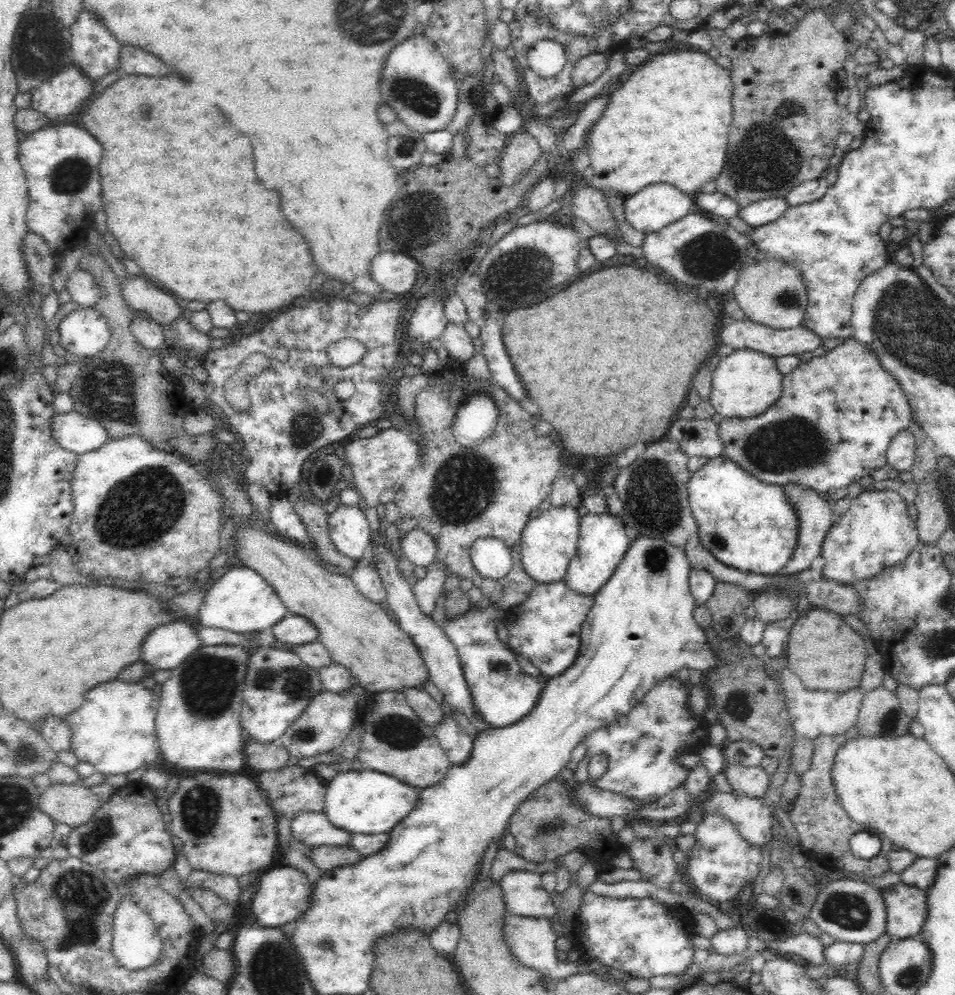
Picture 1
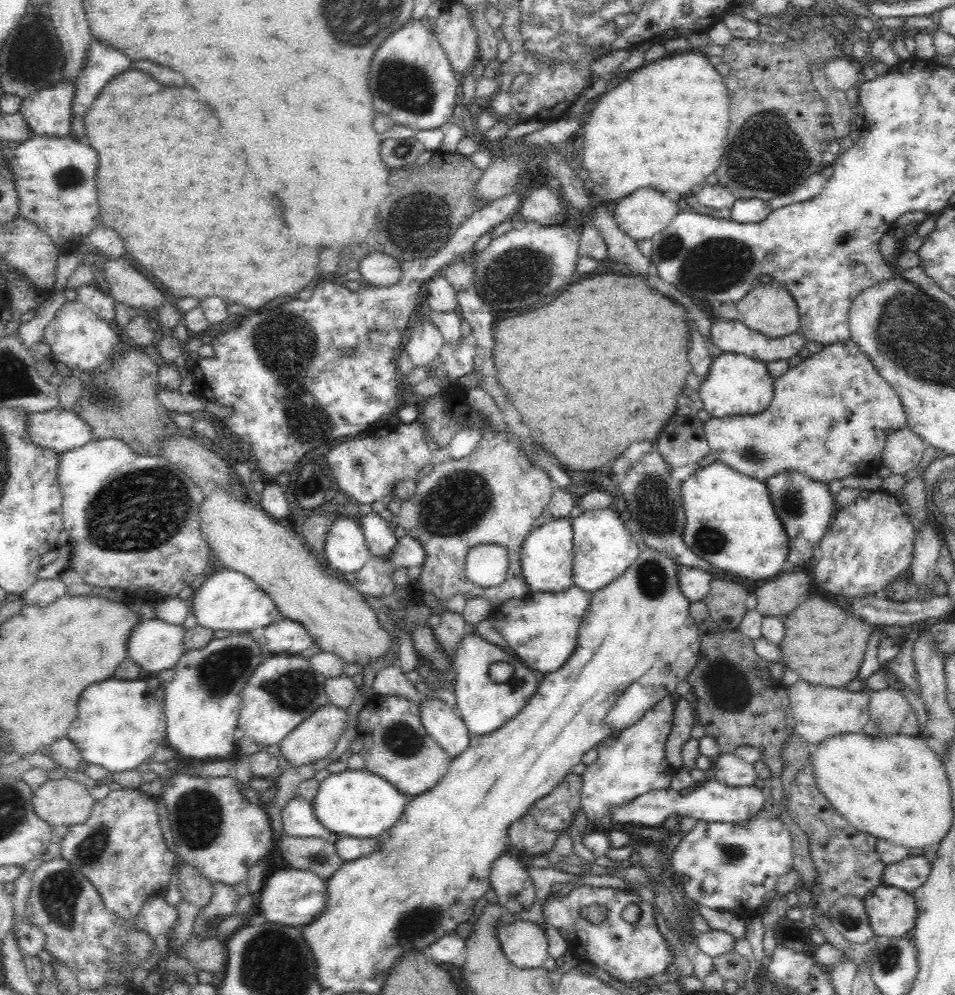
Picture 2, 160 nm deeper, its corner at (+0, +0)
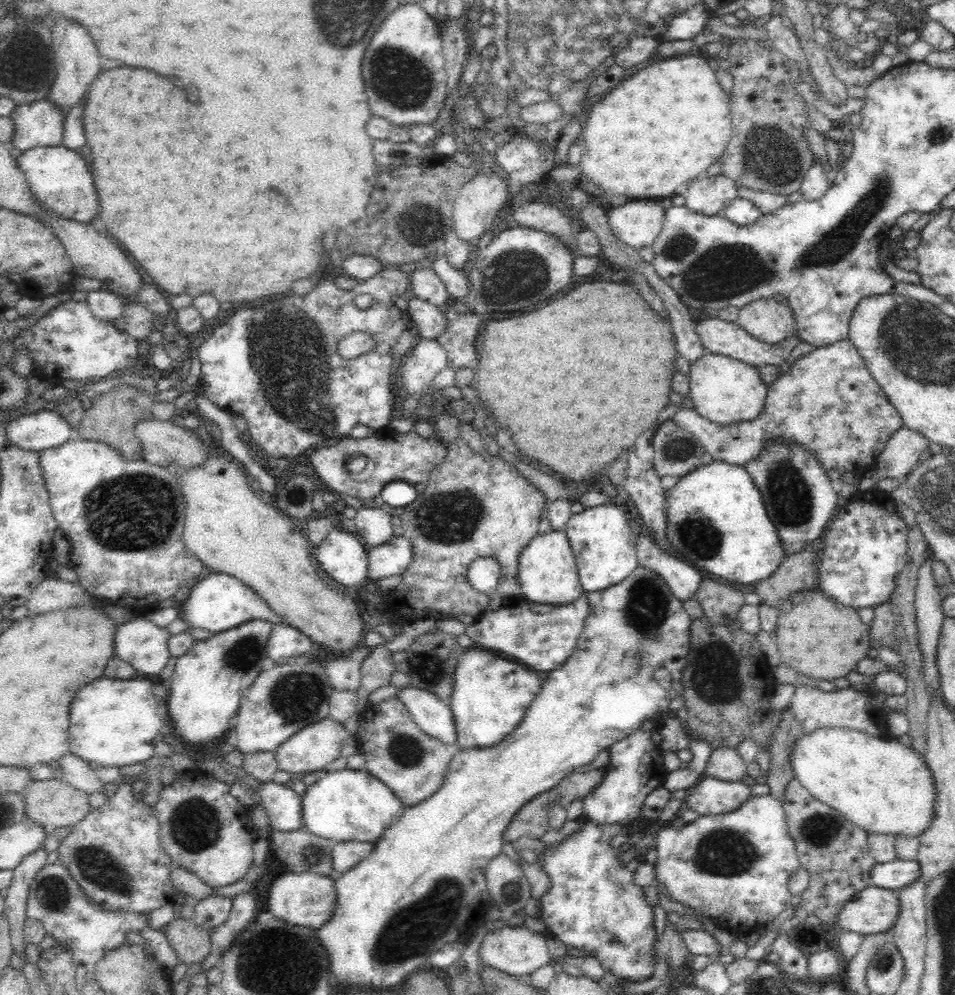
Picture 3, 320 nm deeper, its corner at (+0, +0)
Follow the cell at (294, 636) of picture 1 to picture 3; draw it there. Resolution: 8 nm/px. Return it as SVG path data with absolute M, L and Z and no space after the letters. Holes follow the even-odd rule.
M275 624L269 636L266 652L275 664L303 660L309 656L313 641L300 629L289 624Z

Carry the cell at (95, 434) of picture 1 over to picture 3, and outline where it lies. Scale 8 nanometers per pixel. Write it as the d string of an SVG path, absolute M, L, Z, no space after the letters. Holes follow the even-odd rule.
M42 409L6 424L6 438L9 444L23 450L40 452L65 444L71 432L64 417L54 410Z

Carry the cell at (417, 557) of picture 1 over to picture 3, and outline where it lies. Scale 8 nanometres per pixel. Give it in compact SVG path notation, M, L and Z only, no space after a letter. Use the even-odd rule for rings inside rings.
M403 535L392 536L388 542L368 548L368 579L402 574L412 562L412 556L410 540Z

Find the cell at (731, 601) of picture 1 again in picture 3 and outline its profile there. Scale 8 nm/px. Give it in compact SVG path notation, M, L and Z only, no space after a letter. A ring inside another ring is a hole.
M702 579L694 599L700 603L704 616L717 625L729 626L736 622L740 608L744 606L744 594L710 579Z

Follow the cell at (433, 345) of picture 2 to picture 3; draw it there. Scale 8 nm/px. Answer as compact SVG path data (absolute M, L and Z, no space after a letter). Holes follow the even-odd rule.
M421 339L406 355L406 363L401 367L406 398L420 400L423 392L430 389L434 377L448 368L447 354L436 339Z

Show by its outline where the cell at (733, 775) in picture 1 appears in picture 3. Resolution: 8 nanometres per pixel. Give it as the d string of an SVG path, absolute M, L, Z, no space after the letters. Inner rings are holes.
M720 746L708 754L704 776L726 781L740 781L747 774L745 763L746 761L740 757L735 748Z

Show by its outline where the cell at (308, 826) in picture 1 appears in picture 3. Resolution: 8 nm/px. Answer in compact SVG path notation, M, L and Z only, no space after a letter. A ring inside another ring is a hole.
M271 781L253 789L258 795L258 805L269 817L272 828L290 832L303 828L302 796L283 785Z

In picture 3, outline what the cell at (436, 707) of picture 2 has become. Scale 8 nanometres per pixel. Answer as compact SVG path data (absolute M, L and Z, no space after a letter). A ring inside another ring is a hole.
M399 688L398 699L410 712L413 722L426 734L455 747L456 728L451 709L438 696L422 688Z

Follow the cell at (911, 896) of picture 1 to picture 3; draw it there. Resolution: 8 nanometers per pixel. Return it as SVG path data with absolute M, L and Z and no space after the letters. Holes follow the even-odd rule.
M870 885L852 896L836 912L832 922L841 932L872 935L893 929L898 918L898 895L895 891Z

